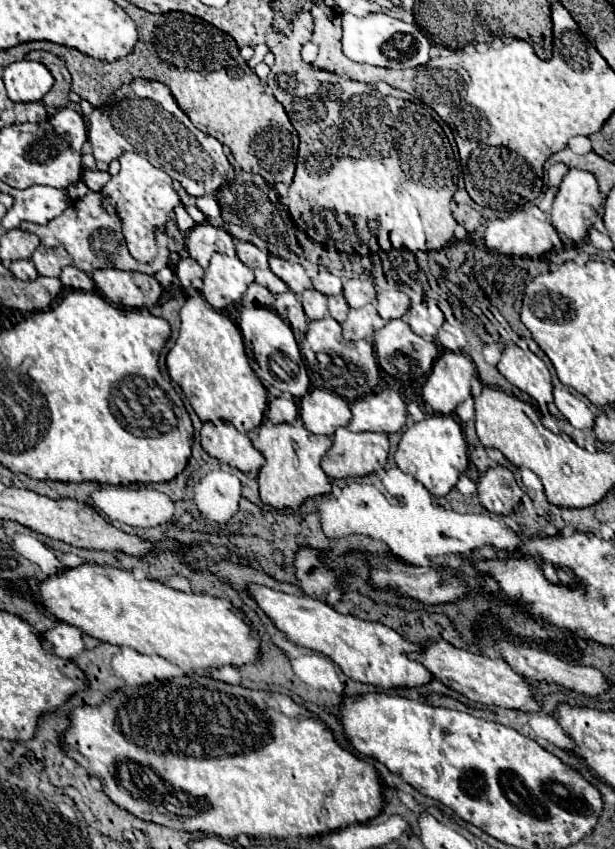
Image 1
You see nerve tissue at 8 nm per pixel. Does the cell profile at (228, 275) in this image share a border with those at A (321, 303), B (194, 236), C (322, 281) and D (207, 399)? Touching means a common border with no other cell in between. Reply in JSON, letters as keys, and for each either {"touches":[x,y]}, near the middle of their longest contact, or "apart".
{"A":"apart","B":{"touches":[219,253]},"C":"apart","D":{"touches":[209,303]}}

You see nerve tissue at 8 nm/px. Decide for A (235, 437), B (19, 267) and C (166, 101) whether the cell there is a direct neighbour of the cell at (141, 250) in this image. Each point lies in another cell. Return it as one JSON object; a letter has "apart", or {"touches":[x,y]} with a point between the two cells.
{"A":"apart","B":"apart","C":{"touches":[148,161]}}

